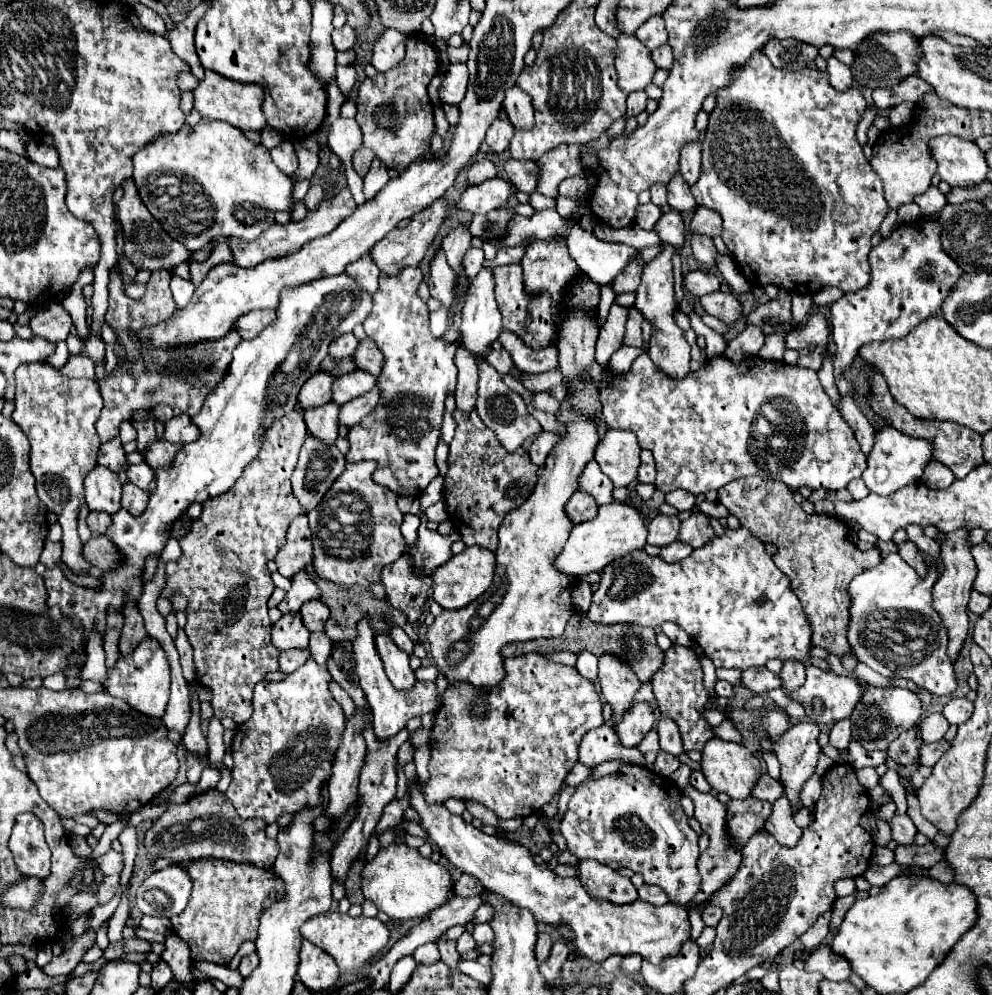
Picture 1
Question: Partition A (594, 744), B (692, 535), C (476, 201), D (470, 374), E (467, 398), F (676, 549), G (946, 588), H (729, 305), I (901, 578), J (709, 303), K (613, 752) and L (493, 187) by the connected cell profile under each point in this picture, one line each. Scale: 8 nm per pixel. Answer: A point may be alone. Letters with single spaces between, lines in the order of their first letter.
A K
B
C L
D E
F
G
H J
I

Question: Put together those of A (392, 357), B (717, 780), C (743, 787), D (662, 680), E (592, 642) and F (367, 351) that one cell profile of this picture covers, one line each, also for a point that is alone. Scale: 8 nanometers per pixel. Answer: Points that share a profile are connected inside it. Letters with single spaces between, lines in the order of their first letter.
A
B C
D
E
F

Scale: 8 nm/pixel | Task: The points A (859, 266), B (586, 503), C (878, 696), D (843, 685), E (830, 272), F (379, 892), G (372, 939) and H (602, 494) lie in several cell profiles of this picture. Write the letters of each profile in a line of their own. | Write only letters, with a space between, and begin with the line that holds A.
A E
B
C
D
F
G
H

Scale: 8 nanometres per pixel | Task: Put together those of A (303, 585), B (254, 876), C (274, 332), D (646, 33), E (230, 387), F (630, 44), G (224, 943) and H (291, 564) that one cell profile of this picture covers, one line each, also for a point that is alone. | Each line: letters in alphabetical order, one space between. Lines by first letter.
A
B G
C E
D
F
H

